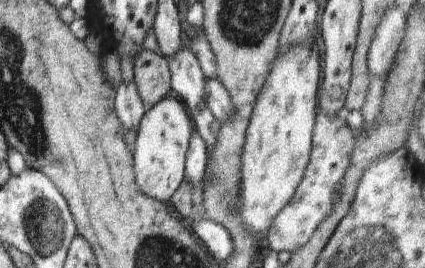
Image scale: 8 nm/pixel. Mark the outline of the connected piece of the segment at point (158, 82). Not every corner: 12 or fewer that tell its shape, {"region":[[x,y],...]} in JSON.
{"region":[[144,48],[133,81],[145,108],[171,90],[167,58]]}

